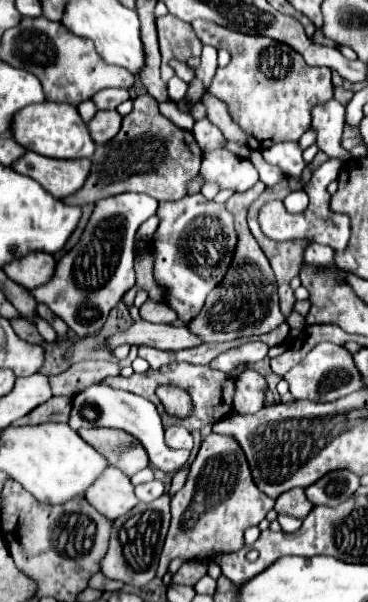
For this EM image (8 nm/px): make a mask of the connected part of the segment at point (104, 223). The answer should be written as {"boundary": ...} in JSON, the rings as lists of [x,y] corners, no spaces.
{"boundary":[[[127,192],[95,202],[93,214],[79,242],[55,264],[51,280],[33,288],[31,296],[37,298],[37,302],[47,304],[77,336],[97,332],[107,320],[111,308],[123,300],[131,286],[135,286],[133,238],[137,228],[155,212],[157,200],[147,194]]]}

